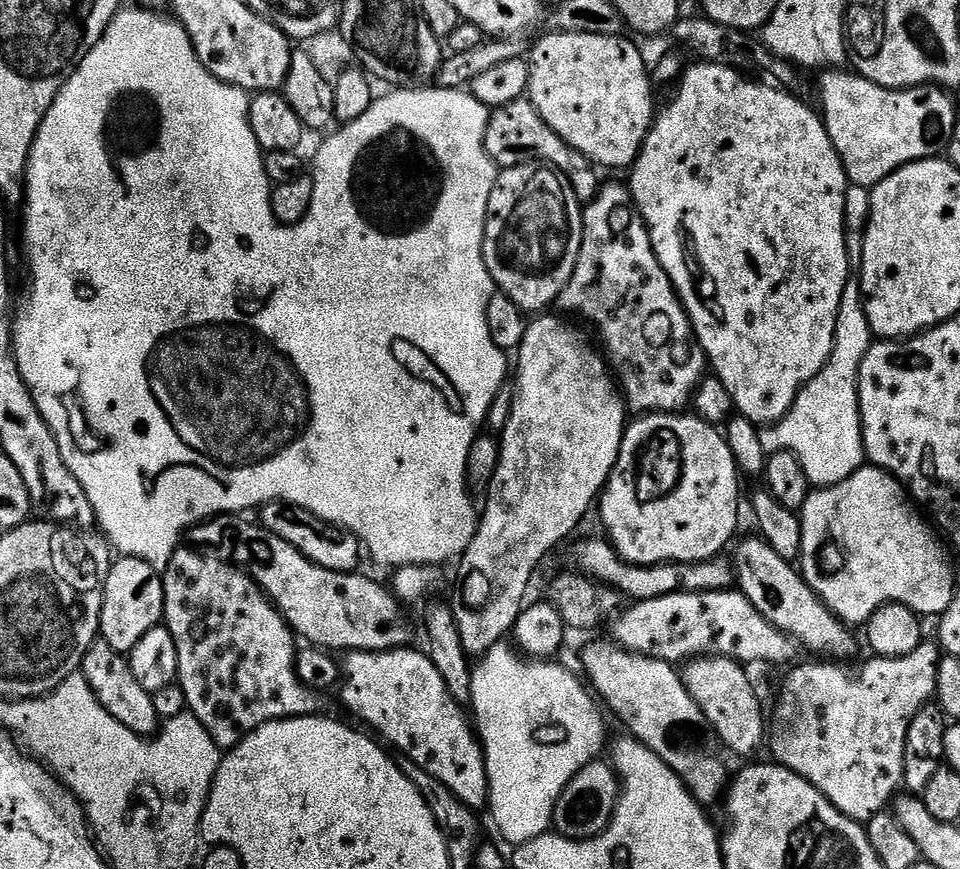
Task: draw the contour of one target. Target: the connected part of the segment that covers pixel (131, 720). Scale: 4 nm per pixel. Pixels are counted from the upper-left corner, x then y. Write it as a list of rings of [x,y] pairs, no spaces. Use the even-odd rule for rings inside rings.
[[[97,638],[84,656],[82,674],[86,682],[90,682],[90,690],[94,690],[100,705],[118,722],[122,722],[126,730],[134,730],[134,734],[148,738],[159,729],[156,727],[161,727],[162,721],[154,710],[152,693],[138,686],[138,678],[134,678],[129,657],[123,652],[114,650],[114,646],[107,644],[103,638]]]

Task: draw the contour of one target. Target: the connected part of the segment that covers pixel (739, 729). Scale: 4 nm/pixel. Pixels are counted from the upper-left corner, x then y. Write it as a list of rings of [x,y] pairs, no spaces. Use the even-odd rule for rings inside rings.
[[[701,656],[687,661],[682,668],[686,690],[690,698],[698,702],[715,739],[736,756],[754,755],[760,743],[766,740],[764,708],[760,705],[760,696],[751,678],[744,672],[747,672],[745,665],[725,656]]]

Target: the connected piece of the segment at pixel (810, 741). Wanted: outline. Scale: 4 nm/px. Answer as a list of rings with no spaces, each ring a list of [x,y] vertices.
[[[922,642],[905,656],[872,658],[861,672],[839,668],[836,662],[797,663],[784,680],[784,689],[776,704],[776,717],[770,720],[771,759],[806,778],[806,782],[814,785],[839,812],[851,820],[866,822],[871,816],[885,811],[904,782],[906,730],[910,730],[910,722],[914,722],[916,715],[936,695],[941,659],[939,643]]]

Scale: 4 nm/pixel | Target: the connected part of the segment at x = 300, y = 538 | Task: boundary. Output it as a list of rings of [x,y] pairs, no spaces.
[[[283,502],[263,505],[258,515],[259,523],[265,530],[278,534],[282,542],[290,542],[290,546],[294,546],[294,550],[298,550],[310,562],[335,572],[356,572],[359,569],[362,545],[348,529],[330,524],[322,517],[315,516],[310,510]]]

